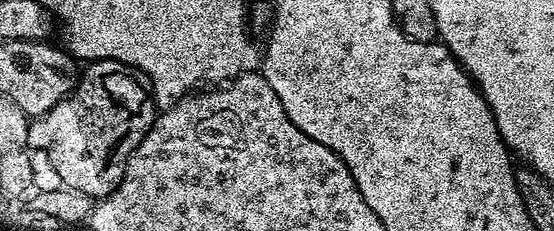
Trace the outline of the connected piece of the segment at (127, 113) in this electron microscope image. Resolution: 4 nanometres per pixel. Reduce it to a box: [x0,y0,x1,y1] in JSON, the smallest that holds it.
[28,59,158,201]

